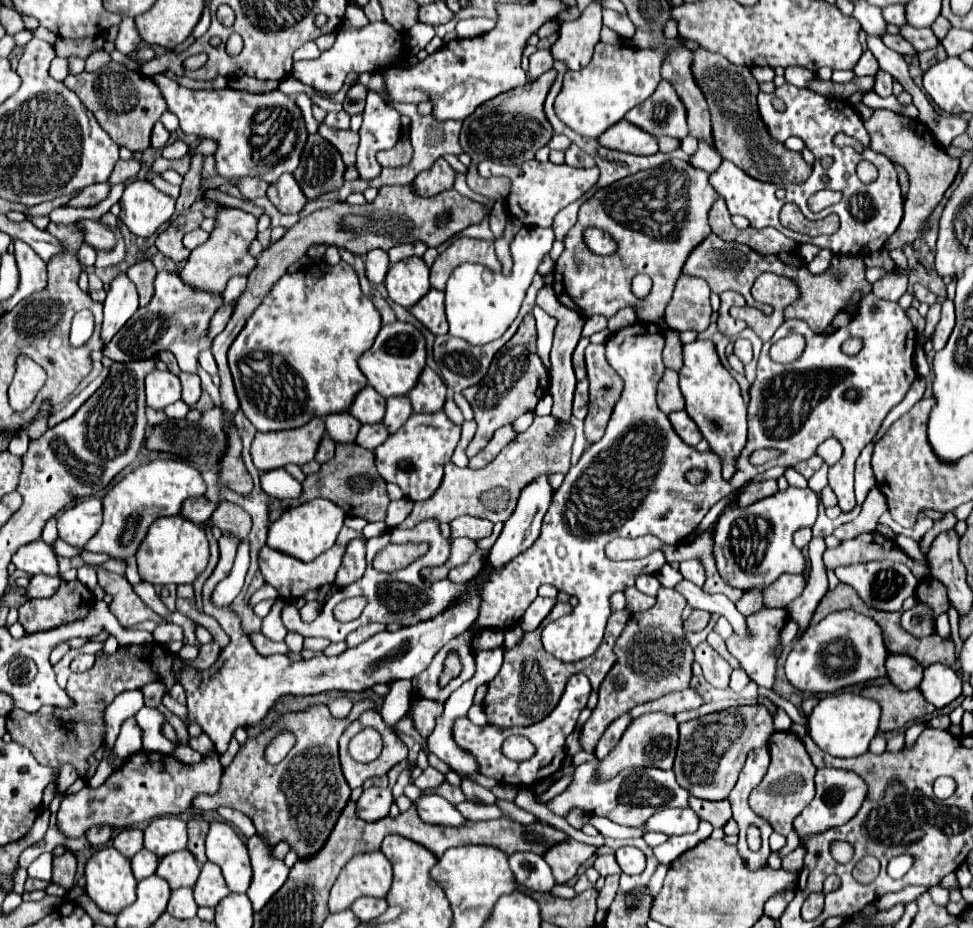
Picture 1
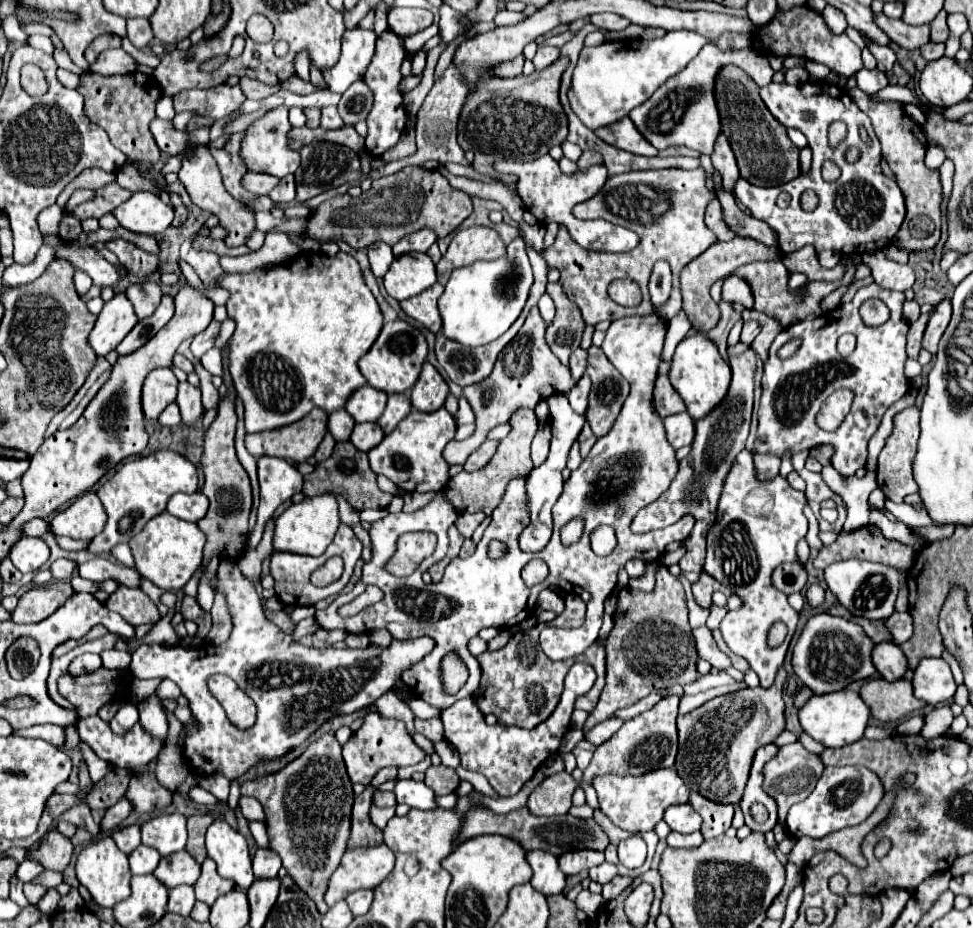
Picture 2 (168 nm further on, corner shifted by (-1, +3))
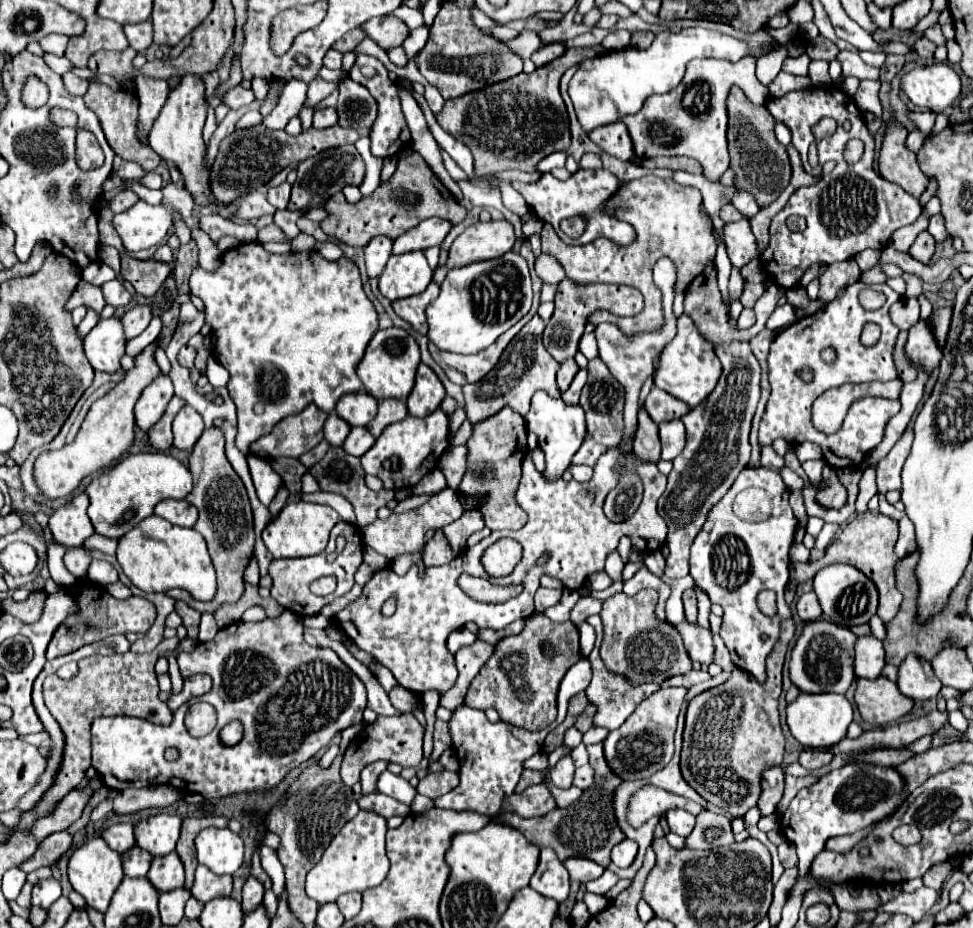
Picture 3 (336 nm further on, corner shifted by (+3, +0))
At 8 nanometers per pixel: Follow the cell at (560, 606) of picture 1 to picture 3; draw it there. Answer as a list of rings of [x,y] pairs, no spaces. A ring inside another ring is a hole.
[[[533,614],[525,620],[525,630],[519,636],[507,636],[495,646],[495,652],[487,660],[487,666],[483,666],[473,678],[465,696],[465,704],[477,710],[495,708],[501,720],[511,726],[519,726],[531,732],[543,730],[557,716],[557,690],[561,678],[569,670],[569,666],[573,666],[581,658],[579,632],[571,620],[555,624],[543,614]],[[543,642],[549,642],[557,648],[555,658],[543,656]]]

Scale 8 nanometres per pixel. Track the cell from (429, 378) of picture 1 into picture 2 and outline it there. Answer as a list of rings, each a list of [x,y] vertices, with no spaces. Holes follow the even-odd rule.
[[[423,363],[423,371],[419,375],[419,381],[413,387],[411,403],[417,411],[431,413],[439,409],[445,403],[445,397],[449,395],[449,387],[445,379],[439,375],[439,371],[431,363]]]

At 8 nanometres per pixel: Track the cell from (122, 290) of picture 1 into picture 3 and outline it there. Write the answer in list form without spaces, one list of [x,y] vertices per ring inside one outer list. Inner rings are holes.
[[[117,316],[101,318],[97,326],[85,336],[83,348],[85,356],[91,362],[95,370],[103,372],[115,372],[119,366],[119,358],[125,354],[125,342],[123,338],[123,326]]]

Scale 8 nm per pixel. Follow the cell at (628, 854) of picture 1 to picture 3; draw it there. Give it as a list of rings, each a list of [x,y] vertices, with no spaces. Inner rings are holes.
[[[623,840],[623,842],[619,842],[619,844],[613,848],[613,852],[611,852],[611,860],[613,860],[613,864],[619,866],[619,868],[631,866],[633,860],[635,860],[635,856],[637,856],[637,844],[635,844],[633,840]]]

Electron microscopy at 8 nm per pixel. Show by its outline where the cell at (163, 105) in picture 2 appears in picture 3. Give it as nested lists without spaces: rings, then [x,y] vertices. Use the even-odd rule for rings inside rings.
[[[139,76],[135,80],[137,96],[139,96],[139,137],[145,145],[149,145],[147,134],[151,130],[153,120],[157,118],[159,110],[165,106],[169,96],[169,86],[161,78],[153,76]]]

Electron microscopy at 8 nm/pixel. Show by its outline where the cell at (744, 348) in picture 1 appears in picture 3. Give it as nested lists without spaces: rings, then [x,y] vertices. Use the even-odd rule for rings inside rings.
[[[743,308],[739,320],[737,320],[737,328],[739,330],[745,330],[745,328],[751,328],[755,324],[755,312],[753,308]]]

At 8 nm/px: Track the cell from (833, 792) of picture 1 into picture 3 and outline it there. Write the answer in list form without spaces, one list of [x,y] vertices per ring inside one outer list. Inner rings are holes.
[[[847,764],[847,766],[841,766],[841,768],[825,774],[817,784],[799,790],[799,794],[791,800],[789,808],[781,816],[781,832],[785,834],[785,838],[789,842],[795,844],[797,856],[799,856],[799,866],[797,866],[799,868],[799,876],[797,876],[797,882],[809,874],[813,858],[825,848],[825,842],[831,836],[853,834],[853,832],[873,824],[873,822],[879,822],[879,820],[887,818],[901,800],[903,800],[903,780],[895,772],[895,768],[873,766],[873,764]]]

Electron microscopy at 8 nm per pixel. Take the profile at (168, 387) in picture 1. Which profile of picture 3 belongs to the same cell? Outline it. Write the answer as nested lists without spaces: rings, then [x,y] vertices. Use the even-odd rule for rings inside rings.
[[[157,376],[139,396],[135,404],[135,420],[141,430],[149,430],[165,412],[169,400],[173,398],[173,382],[169,376]]]

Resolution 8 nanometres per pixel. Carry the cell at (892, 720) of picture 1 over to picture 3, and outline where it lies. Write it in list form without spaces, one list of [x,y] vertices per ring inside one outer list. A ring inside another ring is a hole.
[[[879,676],[877,680],[857,680],[855,704],[865,722],[885,726],[911,712],[913,700],[903,696],[895,682]]]

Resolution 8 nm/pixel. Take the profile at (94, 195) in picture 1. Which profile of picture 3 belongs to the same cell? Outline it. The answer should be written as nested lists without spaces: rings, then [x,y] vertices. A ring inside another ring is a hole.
[[[123,190],[123,192],[115,194],[115,198],[109,202],[109,206],[111,206],[111,212],[113,212],[113,214],[119,214],[119,212],[131,208],[137,200],[139,200],[139,198],[137,198],[135,192],[131,192],[131,190]]]

